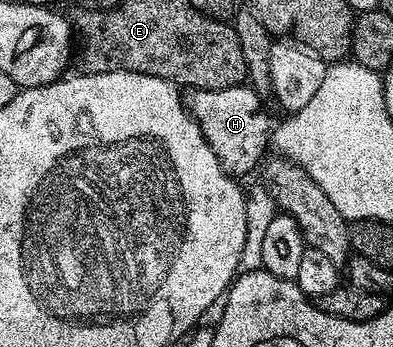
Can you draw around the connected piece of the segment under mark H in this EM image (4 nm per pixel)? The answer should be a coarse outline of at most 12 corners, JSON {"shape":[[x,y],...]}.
{"shape":[[250,85],[185,105],[226,174],[264,161],[273,122]]}

